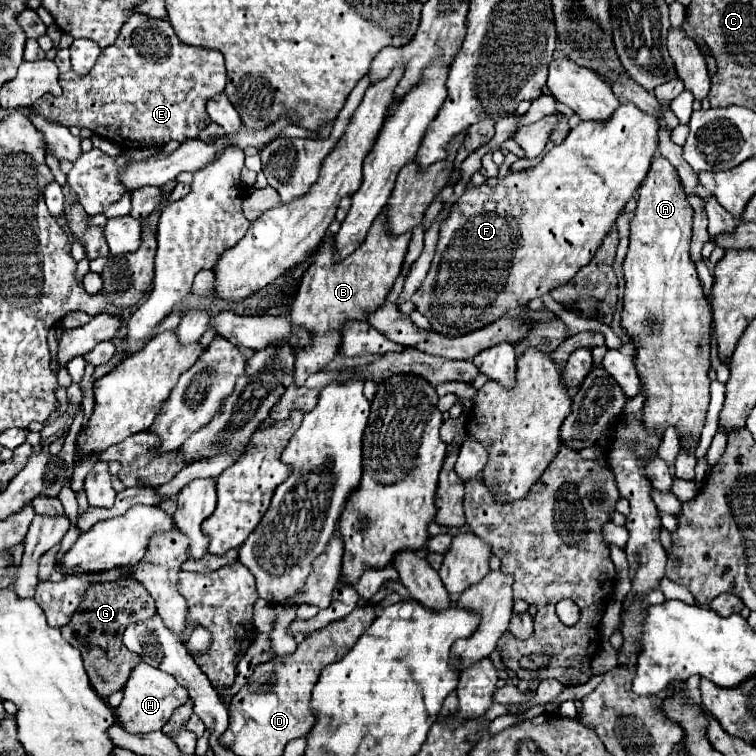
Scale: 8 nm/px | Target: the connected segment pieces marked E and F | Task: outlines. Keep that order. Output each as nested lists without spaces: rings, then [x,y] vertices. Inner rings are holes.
[[[133,14],[121,28],[119,38],[113,46],[105,48],[93,66],[91,74],[81,78],[73,70],[59,76],[63,94],[59,98],[43,96],[33,104],[33,110],[43,114],[49,122],[61,122],[71,128],[89,128],[93,134],[105,136],[119,148],[135,150],[147,146],[163,146],[169,140],[185,142],[199,138],[201,130],[211,124],[205,104],[225,88],[225,62],[217,50],[205,50],[183,44],[167,20],[153,20],[143,14]]]
[[[627,102],[603,124],[579,122],[577,128],[573,128],[559,146],[551,148],[535,168],[507,173],[496,187],[485,182],[481,186],[467,186],[465,194],[441,224],[431,268],[411,298],[415,308],[429,318],[429,330],[449,336],[469,334],[529,304],[533,298],[567,284],[591,262],[619,212],[647,176],[657,152],[657,132],[657,120]]]

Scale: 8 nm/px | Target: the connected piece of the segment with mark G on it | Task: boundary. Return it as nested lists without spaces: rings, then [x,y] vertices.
[[[123,576],[121,580],[95,584],[87,590],[85,600],[79,604],[71,622],[61,628],[63,638],[75,646],[85,662],[85,672],[91,680],[95,692],[105,700],[113,692],[121,690],[131,674],[131,670],[141,662],[139,654],[133,654],[123,646],[123,632],[127,626],[147,620],[155,614],[155,602],[151,594],[131,576]]]

